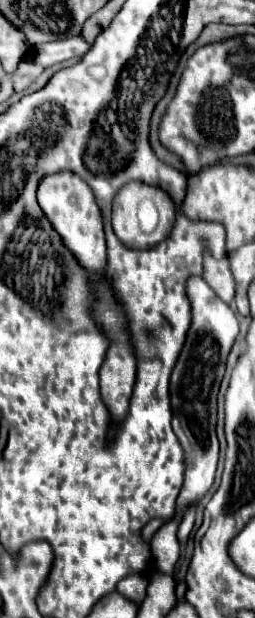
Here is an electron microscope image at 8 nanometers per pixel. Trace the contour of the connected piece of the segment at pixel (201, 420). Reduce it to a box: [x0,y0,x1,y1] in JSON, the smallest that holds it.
[151,276,239,574]

